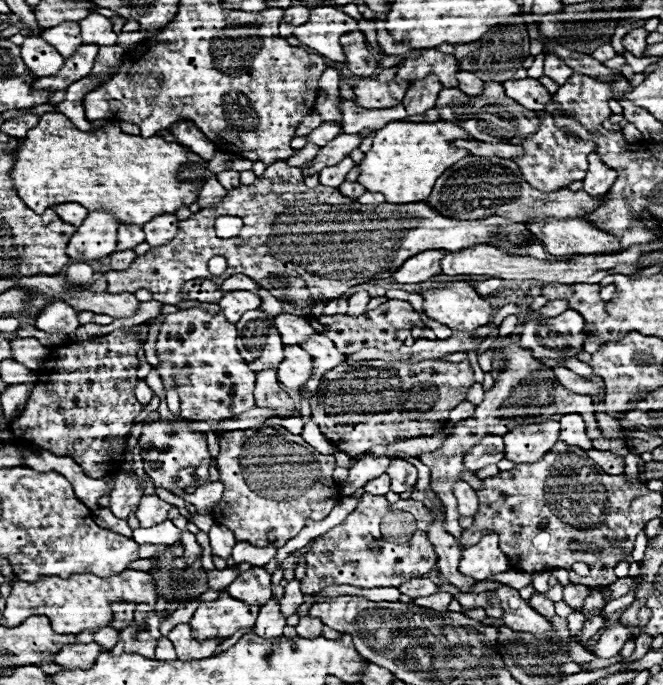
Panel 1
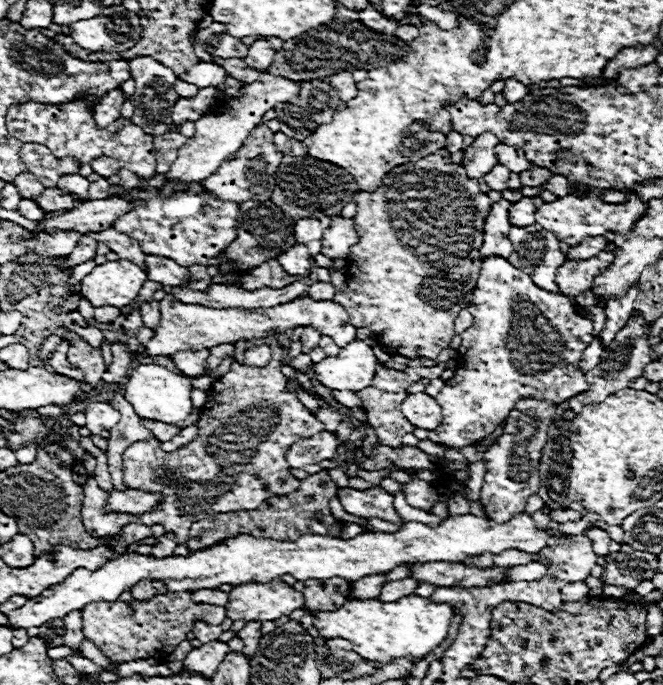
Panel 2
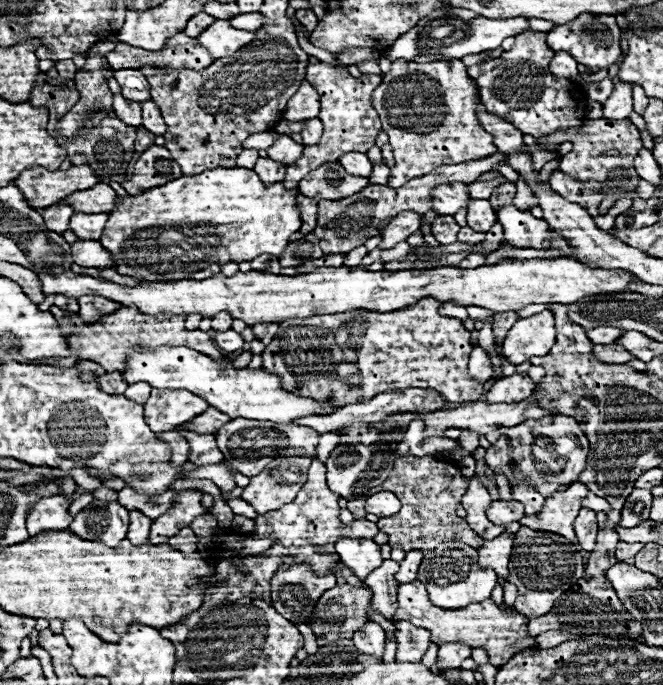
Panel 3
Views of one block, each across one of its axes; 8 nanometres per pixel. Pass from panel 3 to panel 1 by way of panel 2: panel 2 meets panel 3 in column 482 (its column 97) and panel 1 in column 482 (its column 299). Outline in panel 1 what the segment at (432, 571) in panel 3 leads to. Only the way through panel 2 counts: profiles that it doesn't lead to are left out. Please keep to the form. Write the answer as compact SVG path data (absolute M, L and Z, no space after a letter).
M488 534L478 544L462 550L460 572L474 580L486 580L492 574L506 572L506 570L510 570L510 562L498 548L496 534Z

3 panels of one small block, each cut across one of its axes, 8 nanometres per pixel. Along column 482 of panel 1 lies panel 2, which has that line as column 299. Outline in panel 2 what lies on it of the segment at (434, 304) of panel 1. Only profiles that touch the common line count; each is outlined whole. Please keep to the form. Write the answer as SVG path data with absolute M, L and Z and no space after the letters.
M166 294L160 300L160 310L162 310L162 326L154 330L154 336L146 344L144 356L170 356L176 354L178 350L202 350L218 344L234 344L242 338L258 340L296 326L312 326L322 336L334 338L334 342L340 348L356 340L356 326L350 324L350 316L340 304L332 300L316 302L308 296L266 310L264 308L248 310L248 308L206 308L200 304L182 304L172 294Z

